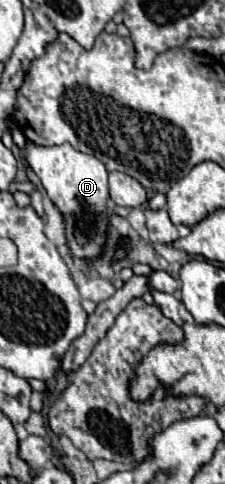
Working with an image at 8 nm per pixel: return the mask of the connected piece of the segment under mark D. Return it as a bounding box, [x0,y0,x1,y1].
[26,144,108,260]

